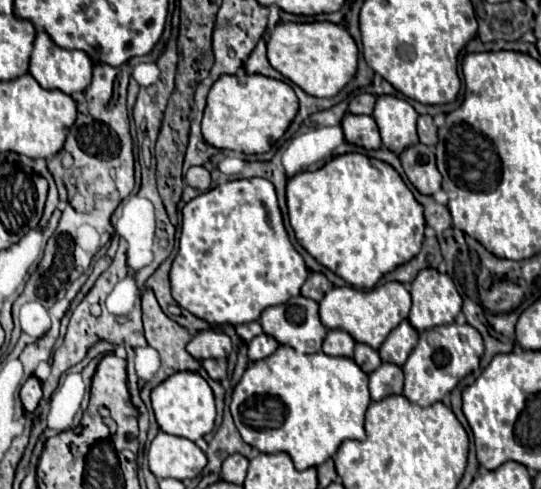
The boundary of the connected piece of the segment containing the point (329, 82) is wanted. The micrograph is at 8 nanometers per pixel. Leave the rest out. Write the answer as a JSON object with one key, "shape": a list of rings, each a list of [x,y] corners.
{"shape":[[[278,24],[268,38],[270,64],[290,82],[298,84],[306,94],[318,98],[336,96],[356,74],[358,48],[350,32],[338,24]]]}

